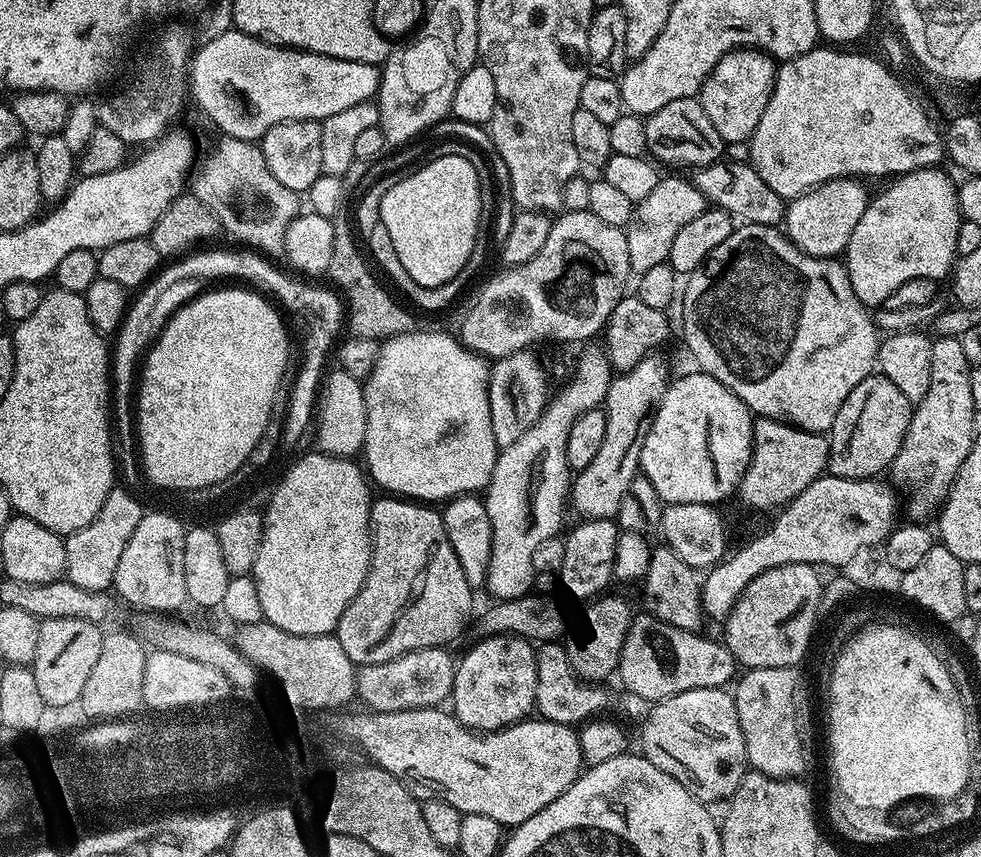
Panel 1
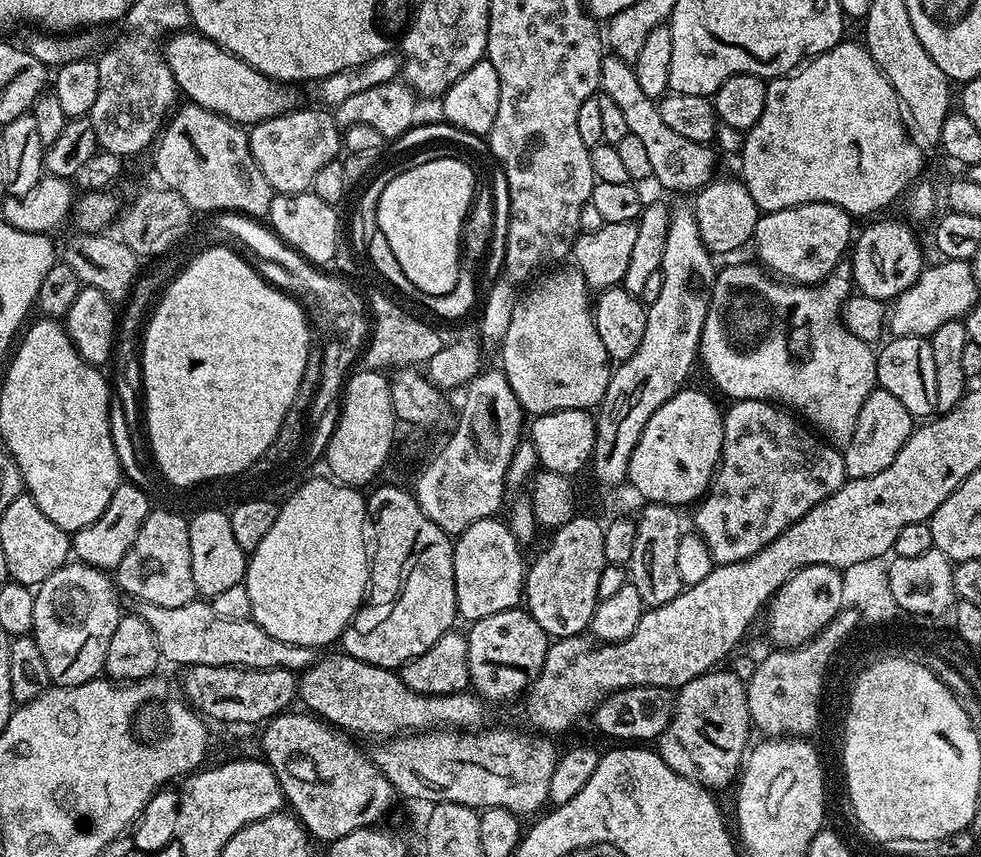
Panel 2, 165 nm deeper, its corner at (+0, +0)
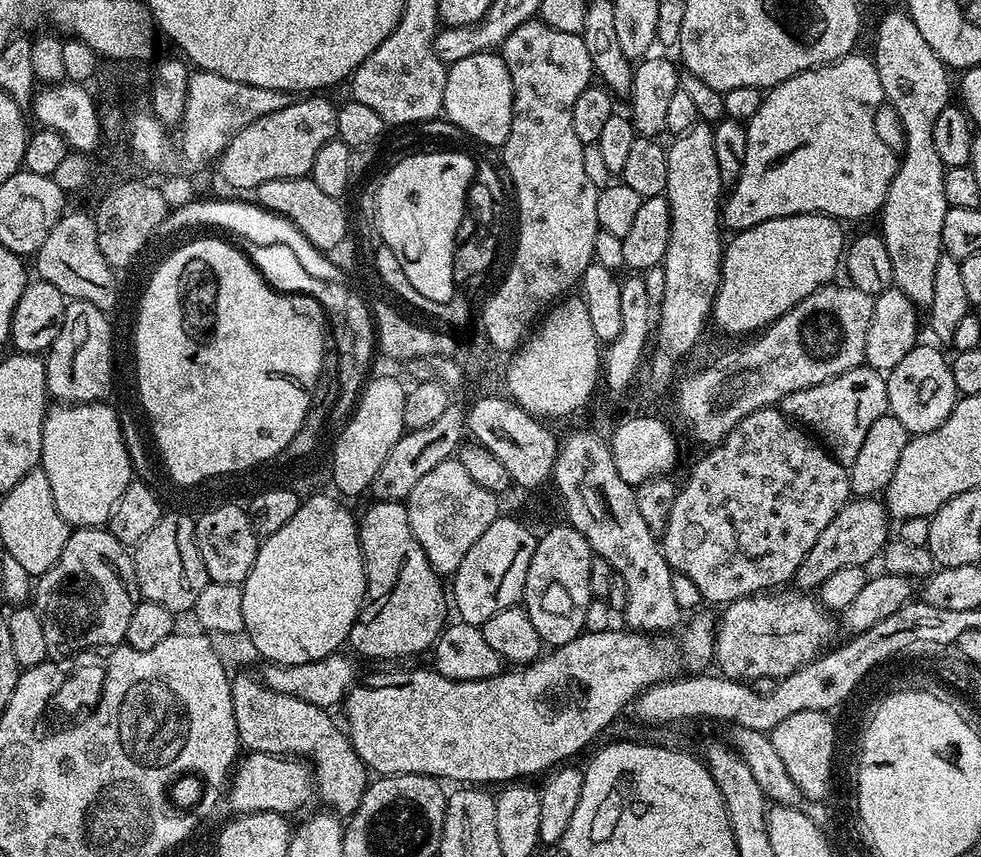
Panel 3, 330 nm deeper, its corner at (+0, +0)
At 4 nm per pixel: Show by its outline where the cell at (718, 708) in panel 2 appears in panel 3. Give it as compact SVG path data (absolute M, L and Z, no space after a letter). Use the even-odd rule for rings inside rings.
M852 498L834 514L830 526L818 534L818 542L810 546L810 554L802 558L802 566L798 566L794 584L800 590L816 590L834 574L834 570L842 570L846 566L864 568L872 559L879 557L884 551L890 533L888 533L890 517L887 507L876 498Z

